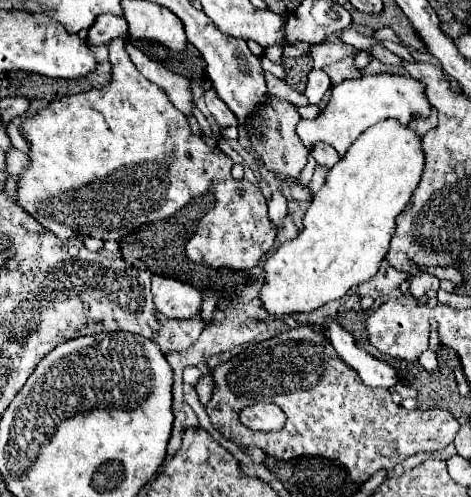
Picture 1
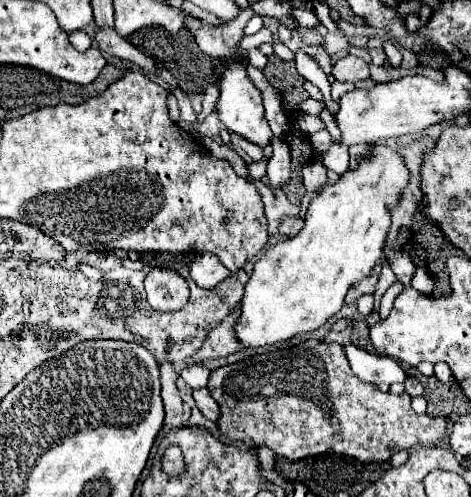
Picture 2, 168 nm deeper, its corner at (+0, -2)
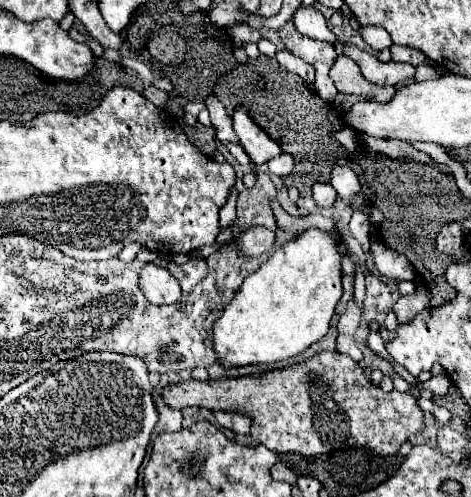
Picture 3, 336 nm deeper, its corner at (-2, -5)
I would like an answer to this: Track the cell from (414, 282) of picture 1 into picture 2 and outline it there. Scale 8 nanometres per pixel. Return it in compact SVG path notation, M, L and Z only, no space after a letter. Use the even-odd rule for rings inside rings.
M385 247L385 255L391 263L391 269L395 271L397 279L403 283L403 285L409 285L413 275L415 275L415 265L409 261L409 255L403 251L403 253L393 253L389 247Z

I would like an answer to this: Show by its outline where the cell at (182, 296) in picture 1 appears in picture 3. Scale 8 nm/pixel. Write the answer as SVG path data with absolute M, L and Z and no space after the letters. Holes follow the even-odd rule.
M145 264L139 276L139 288L151 304L175 304L181 298L181 286L169 270Z

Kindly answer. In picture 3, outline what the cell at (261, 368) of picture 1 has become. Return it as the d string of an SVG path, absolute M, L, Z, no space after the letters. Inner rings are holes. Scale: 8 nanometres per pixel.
M319 352L313 358L305 360L299 366L271 370L263 374L243 376L243 378L221 378L221 380L179 380L163 392L163 400L171 408L185 408L185 406L201 406L209 410L231 410L251 418L251 436L267 446L273 452L299 452L303 456L315 456L323 452L331 452L337 448L347 446L367 446L379 456L393 456L399 452L401 444L415 432L423 428L423 412L417 406L419 390L430 390L434 395L444 396L451 386L447 374L433 376L425 382L415 386L415 394L401 394L397 390L383 392L381 388L373 386L357 362L341 352Z

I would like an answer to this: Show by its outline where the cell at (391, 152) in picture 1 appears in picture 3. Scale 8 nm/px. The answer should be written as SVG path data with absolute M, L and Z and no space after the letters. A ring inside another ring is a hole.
M309 228L297 240L281 246L265 264L261 264L257 272L245 278L241 290L213 324L213 350L223 368L283 362L305 352L313 342L321 340L327 334L331 316L343 294L339 246L341 242L337 242L327 232L321 232L319 228Z

